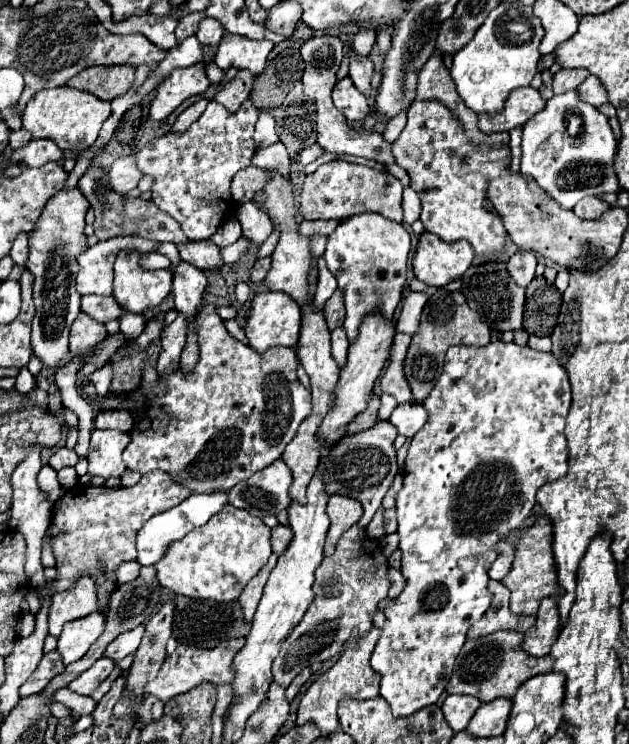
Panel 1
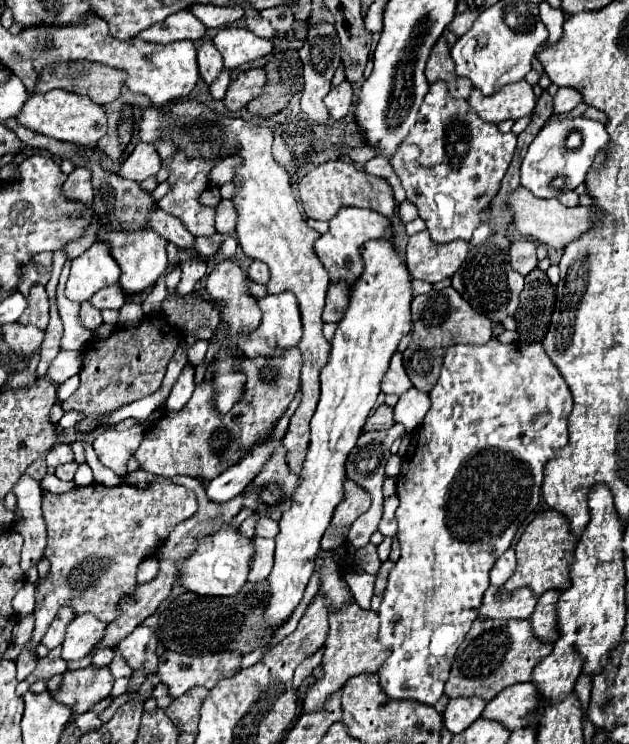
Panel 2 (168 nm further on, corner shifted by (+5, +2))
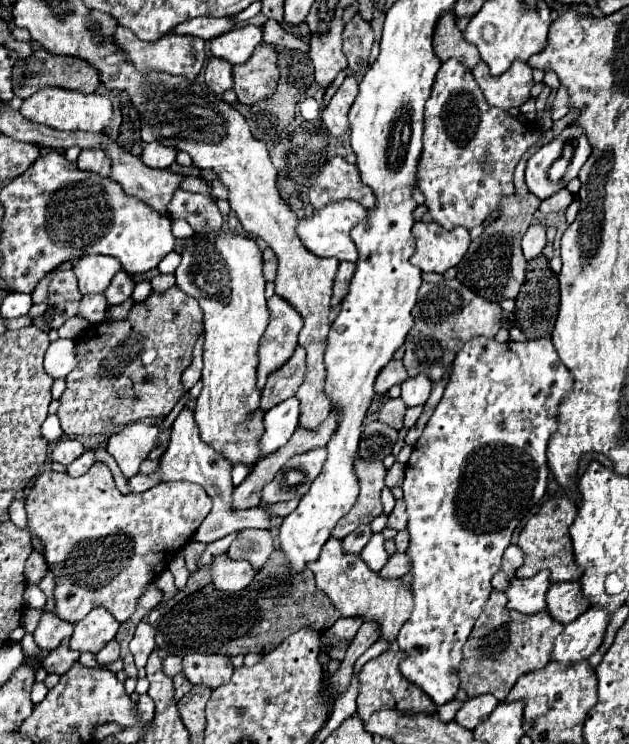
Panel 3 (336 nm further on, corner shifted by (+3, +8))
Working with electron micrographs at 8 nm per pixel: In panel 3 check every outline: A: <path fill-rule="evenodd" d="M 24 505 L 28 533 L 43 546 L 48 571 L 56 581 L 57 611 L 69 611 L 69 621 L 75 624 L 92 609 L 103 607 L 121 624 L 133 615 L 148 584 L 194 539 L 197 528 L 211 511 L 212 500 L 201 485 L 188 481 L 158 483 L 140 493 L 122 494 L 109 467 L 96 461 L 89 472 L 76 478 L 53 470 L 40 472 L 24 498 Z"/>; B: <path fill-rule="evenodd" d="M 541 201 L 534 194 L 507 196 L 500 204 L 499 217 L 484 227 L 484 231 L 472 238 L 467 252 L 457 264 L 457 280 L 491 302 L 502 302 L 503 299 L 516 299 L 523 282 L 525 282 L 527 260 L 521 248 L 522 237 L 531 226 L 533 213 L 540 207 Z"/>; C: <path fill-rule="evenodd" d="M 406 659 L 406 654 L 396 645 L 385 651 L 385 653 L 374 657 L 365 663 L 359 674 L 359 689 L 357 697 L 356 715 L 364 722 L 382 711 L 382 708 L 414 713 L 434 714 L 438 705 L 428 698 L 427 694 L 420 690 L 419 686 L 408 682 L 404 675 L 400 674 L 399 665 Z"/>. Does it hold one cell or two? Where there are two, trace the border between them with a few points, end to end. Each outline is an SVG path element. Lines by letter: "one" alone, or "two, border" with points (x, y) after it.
A: one
B: one
C: one

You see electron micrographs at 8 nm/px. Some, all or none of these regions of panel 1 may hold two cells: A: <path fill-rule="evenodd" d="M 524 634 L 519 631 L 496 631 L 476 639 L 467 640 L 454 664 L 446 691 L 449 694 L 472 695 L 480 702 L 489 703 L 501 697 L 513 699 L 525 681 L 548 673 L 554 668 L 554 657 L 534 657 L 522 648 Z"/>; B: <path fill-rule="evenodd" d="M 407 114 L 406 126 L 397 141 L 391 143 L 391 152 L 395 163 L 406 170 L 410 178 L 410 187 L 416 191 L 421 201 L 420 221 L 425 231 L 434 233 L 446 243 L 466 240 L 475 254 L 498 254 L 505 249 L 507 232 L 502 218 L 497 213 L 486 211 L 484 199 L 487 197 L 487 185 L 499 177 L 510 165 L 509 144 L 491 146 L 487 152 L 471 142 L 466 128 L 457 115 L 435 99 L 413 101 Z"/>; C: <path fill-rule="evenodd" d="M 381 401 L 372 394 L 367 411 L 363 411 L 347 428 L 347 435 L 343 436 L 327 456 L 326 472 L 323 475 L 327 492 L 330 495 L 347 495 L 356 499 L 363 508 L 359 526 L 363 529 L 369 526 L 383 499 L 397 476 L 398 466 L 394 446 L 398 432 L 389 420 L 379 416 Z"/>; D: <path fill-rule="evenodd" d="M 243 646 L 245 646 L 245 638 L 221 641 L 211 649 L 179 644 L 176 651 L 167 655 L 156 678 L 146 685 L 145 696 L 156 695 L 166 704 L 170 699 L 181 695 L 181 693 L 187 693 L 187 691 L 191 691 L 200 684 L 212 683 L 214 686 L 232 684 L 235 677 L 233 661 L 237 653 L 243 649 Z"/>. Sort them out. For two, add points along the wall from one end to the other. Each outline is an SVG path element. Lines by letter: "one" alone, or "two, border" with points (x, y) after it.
A: one
B: one
C: two, border (383, 420), (377, 422), (369, 429), (347, 434)
D: one

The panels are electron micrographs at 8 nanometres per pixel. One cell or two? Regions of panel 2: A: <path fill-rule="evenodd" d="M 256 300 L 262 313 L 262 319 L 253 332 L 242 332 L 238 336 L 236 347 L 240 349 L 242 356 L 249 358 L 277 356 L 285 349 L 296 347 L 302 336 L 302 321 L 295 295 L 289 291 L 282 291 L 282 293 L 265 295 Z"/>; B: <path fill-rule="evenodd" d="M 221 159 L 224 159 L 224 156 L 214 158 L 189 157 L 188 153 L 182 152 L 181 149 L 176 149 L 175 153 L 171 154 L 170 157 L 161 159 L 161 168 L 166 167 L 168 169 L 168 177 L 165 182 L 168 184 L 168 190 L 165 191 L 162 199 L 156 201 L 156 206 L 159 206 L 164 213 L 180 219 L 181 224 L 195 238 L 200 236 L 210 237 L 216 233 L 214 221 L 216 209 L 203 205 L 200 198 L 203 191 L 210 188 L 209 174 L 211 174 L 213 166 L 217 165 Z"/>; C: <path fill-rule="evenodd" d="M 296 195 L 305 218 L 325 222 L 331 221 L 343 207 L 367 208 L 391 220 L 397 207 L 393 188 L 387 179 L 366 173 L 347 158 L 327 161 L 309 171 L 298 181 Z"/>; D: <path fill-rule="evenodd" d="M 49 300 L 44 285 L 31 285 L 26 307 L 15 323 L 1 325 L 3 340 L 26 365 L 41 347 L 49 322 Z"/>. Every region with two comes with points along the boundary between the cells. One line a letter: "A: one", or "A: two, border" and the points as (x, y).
A: one
B: one
C: one
D: two, border (15, 322), (33, 324), (43, 332)

